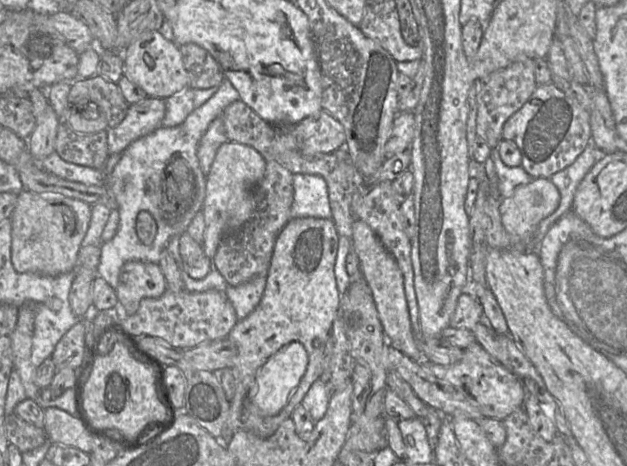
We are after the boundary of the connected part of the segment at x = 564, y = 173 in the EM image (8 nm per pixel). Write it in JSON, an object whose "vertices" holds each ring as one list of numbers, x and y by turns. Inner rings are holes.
{"vertices":[[589,144,571,165,549,178,560,193,558,208,547,217,554,222,551,226,571,210,577,187,601,155,605,154,601,154,593,144]]}

